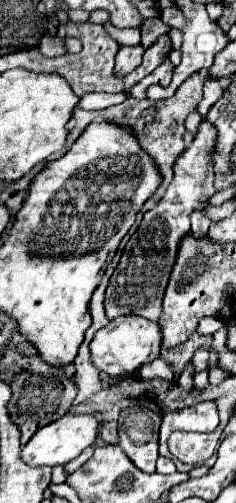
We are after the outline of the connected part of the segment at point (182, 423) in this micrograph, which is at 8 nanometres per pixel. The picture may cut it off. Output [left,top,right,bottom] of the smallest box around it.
[160,403,216,457]

